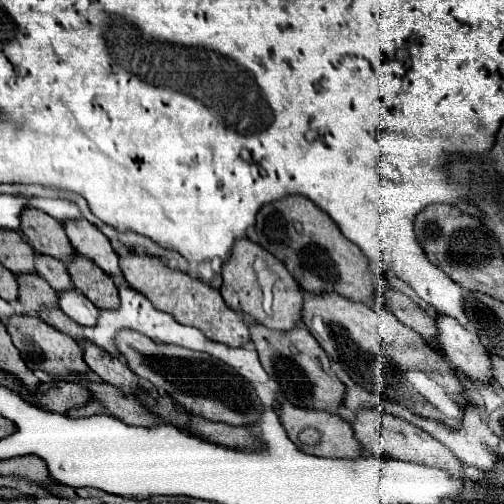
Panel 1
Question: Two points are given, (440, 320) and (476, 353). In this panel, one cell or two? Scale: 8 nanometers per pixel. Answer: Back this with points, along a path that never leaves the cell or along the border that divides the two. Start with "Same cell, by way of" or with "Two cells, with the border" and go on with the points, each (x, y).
Same cell, by way of (456, 344)

